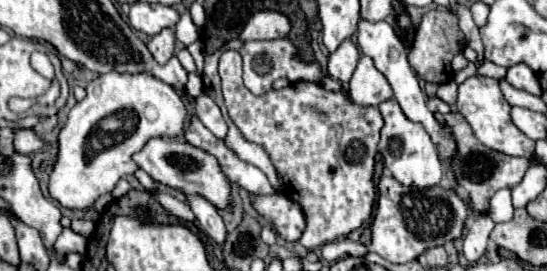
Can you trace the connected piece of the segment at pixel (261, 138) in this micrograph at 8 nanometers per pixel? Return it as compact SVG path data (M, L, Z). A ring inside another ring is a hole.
M224 51L220 57L218 73L222 79L222 93L226 109L234 125L242 131L248 141L262 145L272 159L272 165L282 179L284 193L296 201L306 215L306 231L300 237L300 245L308 251L346 237L350 231L368 223L376 203L374 185L374 157L378 151L378 139L382 129L382 115L378 107L364 107L352 103L342 91L328 91L318 83L298 81L280 91L268 91L254 95L242 83L242 55L238 51Z

